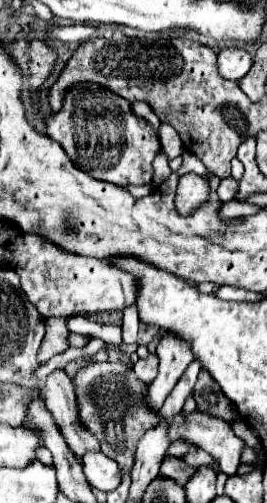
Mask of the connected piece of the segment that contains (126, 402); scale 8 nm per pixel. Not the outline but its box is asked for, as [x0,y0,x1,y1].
[73,361,163,473]

